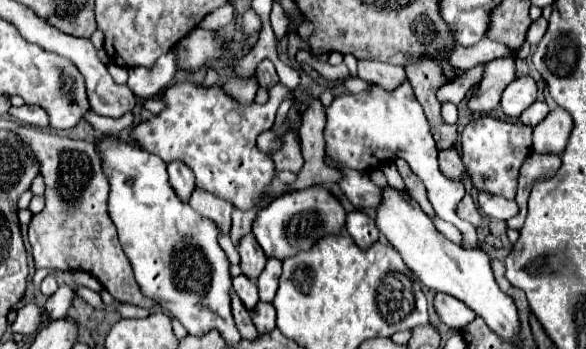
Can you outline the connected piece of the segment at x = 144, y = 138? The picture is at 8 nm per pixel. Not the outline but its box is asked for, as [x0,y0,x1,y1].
[132,81,290,211]

